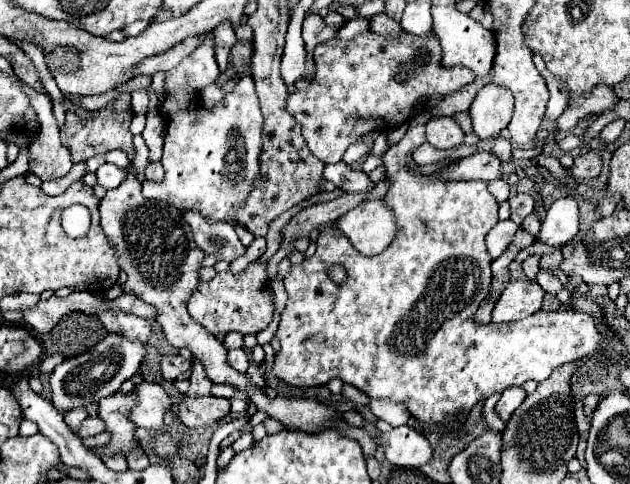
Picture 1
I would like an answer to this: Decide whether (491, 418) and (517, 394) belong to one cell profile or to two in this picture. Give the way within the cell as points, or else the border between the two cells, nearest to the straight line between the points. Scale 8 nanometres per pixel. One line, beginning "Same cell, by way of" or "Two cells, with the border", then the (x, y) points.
Two cells, with the border (502, 393), (501, 398), (499, 398), (499, 401), (495, 406), (495, 412), (497, 413), (497, 416), (499, 416), (499, 418), (503, 420)

